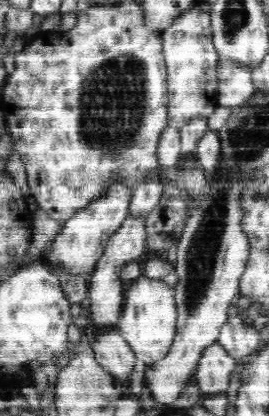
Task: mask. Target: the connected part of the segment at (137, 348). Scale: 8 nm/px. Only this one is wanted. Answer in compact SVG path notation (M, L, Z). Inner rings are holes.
M143 277L128 282L126 302L117 329L141 363L151 365L167 355L175 335L175 319L173 288L161 280Z

